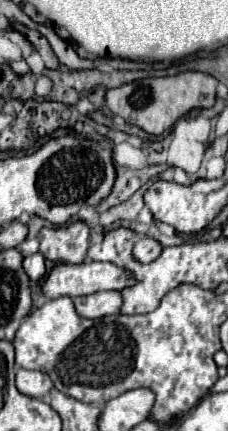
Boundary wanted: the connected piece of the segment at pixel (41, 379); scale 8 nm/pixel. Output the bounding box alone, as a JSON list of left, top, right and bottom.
[16,368,52,398]

